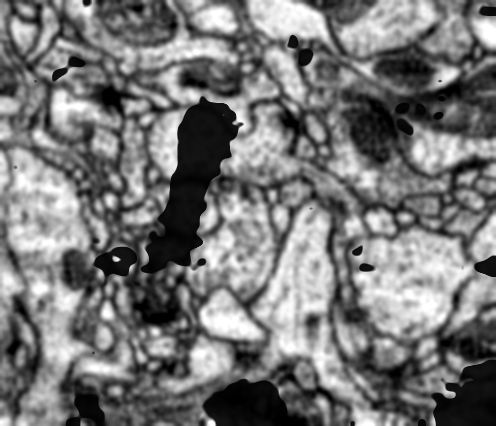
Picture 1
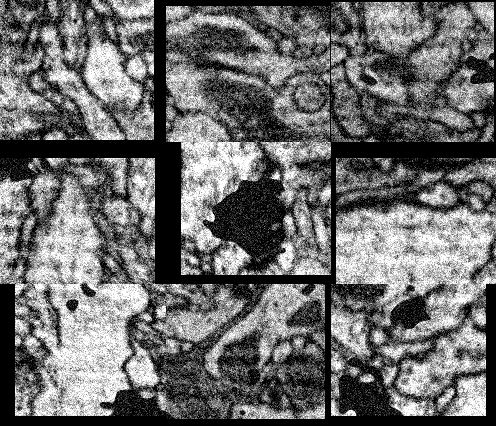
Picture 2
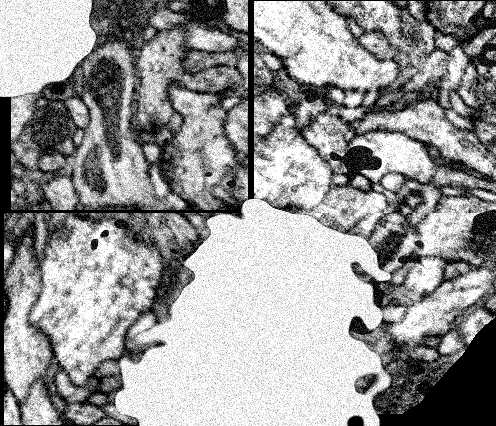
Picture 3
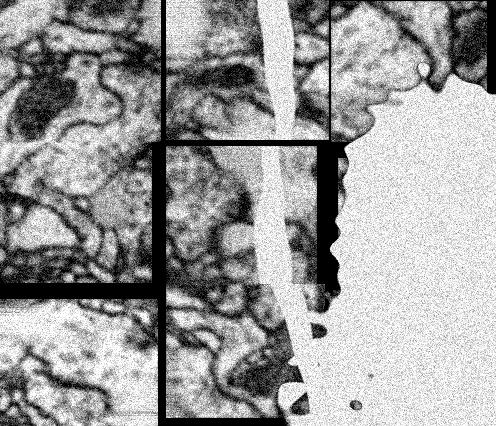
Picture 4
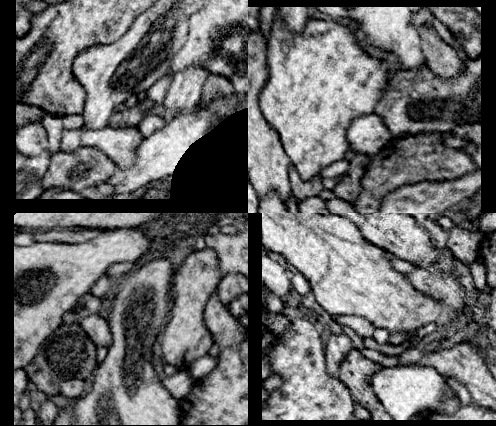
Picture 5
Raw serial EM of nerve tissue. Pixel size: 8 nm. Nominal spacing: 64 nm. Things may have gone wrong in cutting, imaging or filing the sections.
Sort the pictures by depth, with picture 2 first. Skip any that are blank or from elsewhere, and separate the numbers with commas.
2, 3, 5, 4, 1

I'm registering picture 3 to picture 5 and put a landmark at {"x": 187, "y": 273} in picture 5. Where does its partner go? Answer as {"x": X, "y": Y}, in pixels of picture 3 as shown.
{"x": 143, "y": 57}

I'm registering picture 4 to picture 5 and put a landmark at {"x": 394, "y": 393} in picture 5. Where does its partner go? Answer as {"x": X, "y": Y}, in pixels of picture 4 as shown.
{"x": 48, "y": 224}

